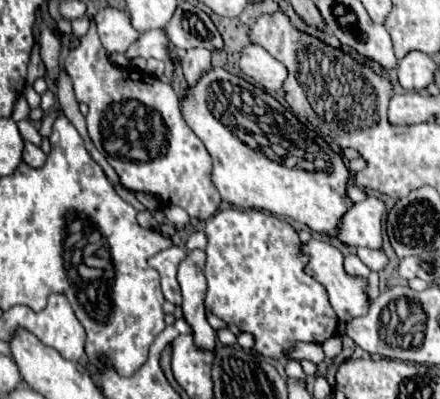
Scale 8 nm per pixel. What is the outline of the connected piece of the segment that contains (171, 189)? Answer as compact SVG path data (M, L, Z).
M91 18L89 32L81 38L81 44L69 52L63 68L73 80L77 100L89 104L87 130L89 130L89 136L95 148L107 158L107 162L117 172L121 184L127 190L153 194L159 200L163 200L163 204L181 206L189 216L195 216L203 222L217 214L221 206L221 198L209 178L211 156L205 150L203 142L197 138L197 134L185 124L181 110L179 110L179 96L175 94L171 84L165 84L159 78L151 78L149 74L135 70L131 66L129 68L115 66L99 42L93 18Z

